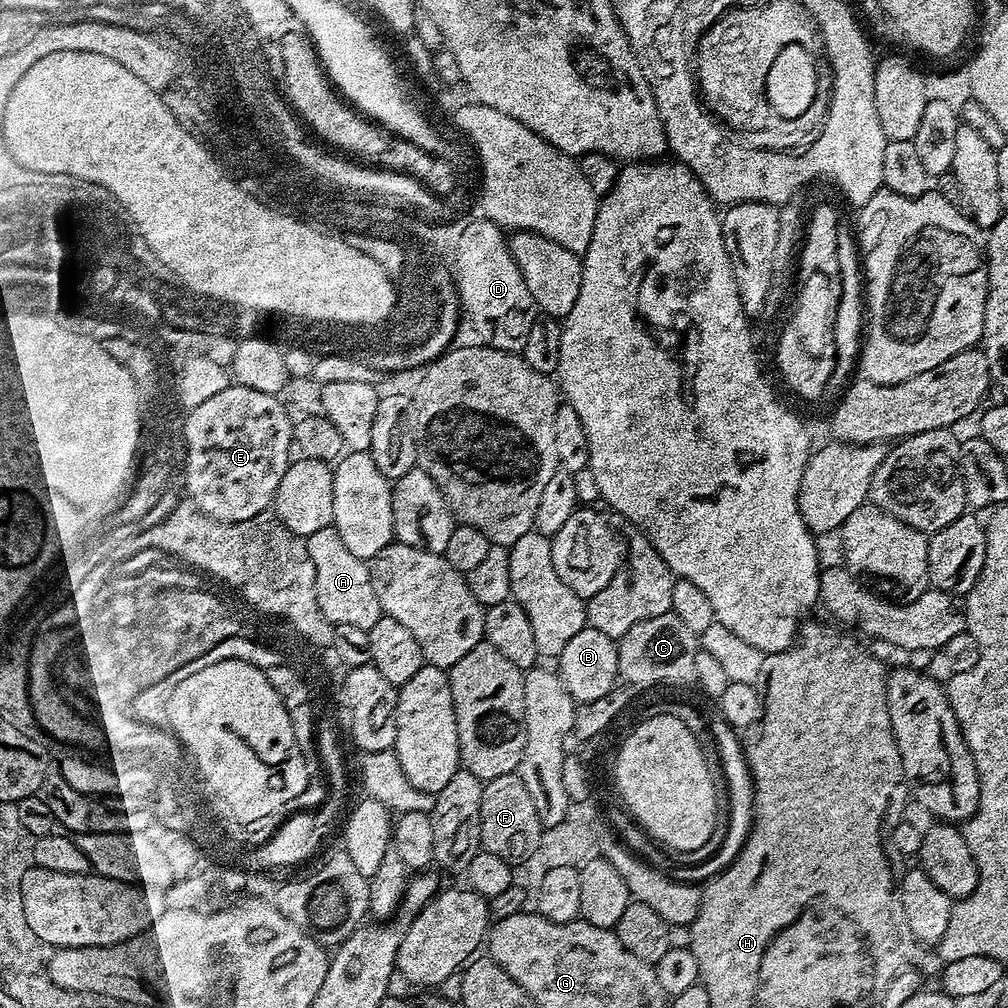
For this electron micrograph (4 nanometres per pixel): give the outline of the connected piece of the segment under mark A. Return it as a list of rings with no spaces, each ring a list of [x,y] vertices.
[[[335,527],[317,530],[306,539],[310,562],[314,562],[318,610],[322,610],[322,614],[326,614],[328,621],[334,625],[358,626],[358,630],[369,632],[382,614],[378,594],[374,594],[371,567],[362,558],[350,554]]]

